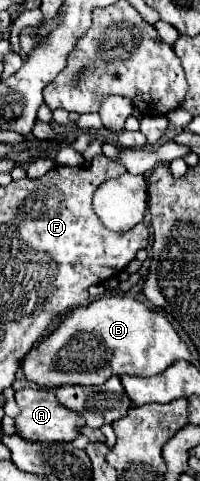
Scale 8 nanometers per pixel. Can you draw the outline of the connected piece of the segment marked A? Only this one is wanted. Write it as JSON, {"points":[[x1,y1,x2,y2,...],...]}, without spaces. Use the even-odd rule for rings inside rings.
{"points":[[22,388,16,392,16,402,20,406,20,416,16,418,16,432,32,442,72,442,86,424,84,416,64,408,56,394,48,388]]}

